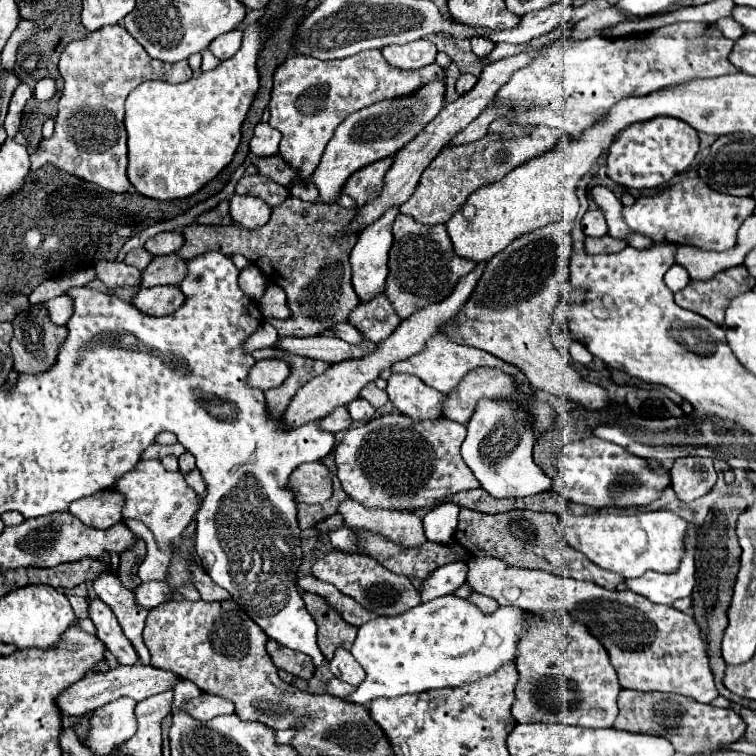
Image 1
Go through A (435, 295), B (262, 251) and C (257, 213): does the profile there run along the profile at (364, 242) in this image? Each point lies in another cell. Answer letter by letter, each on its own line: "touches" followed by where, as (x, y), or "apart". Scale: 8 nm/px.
A: touches (389, 252)
B: touches (350, 269)
C: apart

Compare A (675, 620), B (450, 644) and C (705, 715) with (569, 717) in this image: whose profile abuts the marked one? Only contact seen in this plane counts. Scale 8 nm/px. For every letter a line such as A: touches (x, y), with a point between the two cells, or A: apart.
A: touches (589, 631)
B: touches (522, 635)
C: touches (617, 707)

